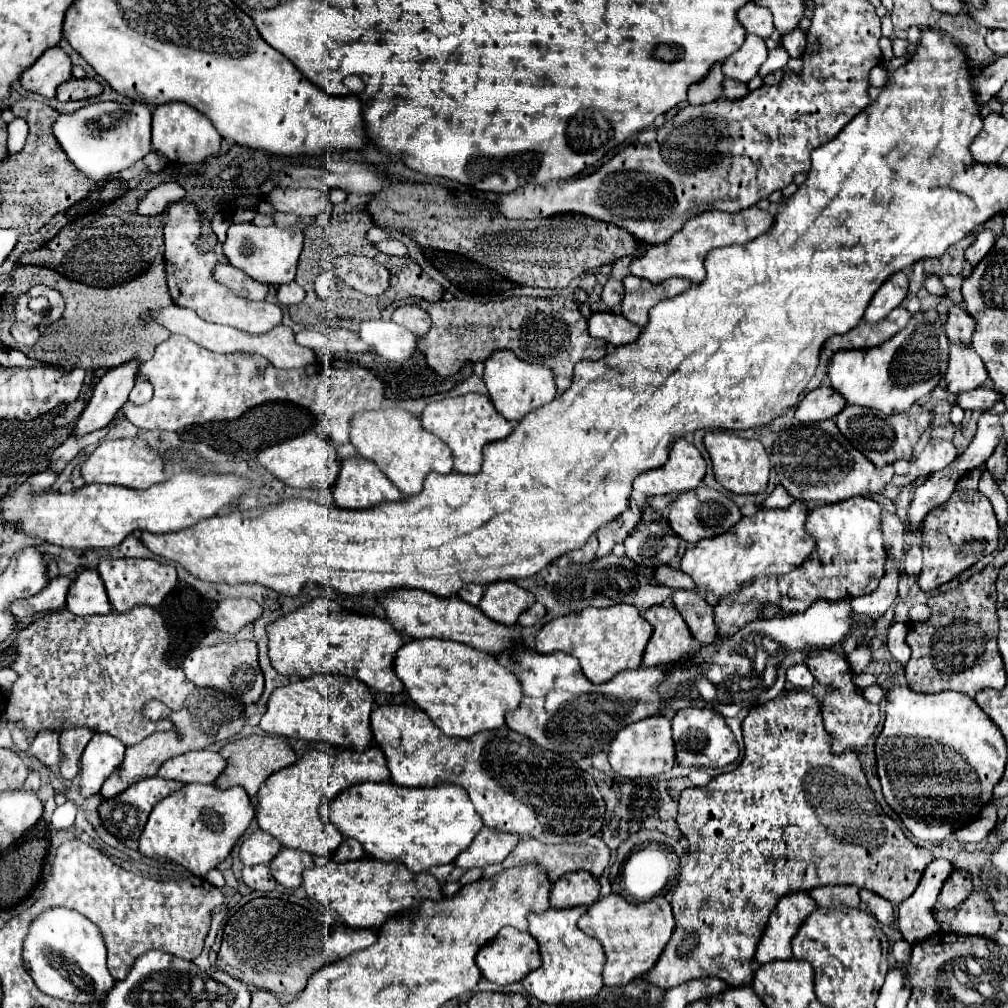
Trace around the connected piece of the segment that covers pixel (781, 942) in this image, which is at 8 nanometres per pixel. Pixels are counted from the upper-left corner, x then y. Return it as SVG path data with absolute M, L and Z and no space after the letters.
M790 893L788 897L782 897L764 929L754 961L764 965L776 959L792 959L790 941L798 933L800 921L804 921L814 909L816 903L806 893Z

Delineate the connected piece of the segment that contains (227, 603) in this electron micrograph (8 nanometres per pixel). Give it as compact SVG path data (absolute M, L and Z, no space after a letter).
M222 599L212 611L216 629L224 633L238 633L242 627L260 619L262 607L254 599Z

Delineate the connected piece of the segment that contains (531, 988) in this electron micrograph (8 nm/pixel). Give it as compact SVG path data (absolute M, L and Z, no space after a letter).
M572 907L560 911L548 909L548 913L528 917L530 923L528 931L540 945L542 967L528 973L522 979L522 985L532 997L536 997L542 1003L556 1005L562 1001L580 1001L596 997L596 993L600 993L600 989L604 987L602 983L602 967L606 963L604 949L596 939L582 933L576 925L584 913L586 907Z

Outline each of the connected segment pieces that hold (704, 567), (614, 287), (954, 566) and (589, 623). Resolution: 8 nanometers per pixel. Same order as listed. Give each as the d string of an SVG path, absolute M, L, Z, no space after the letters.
M794 501L786 509L758 509L750 517L742 517L734 529L748 529L746 537L726 531L722 535L688 545L682 557L682 571L688 573L696 585L708 589L714 599L740 589L740 585L760 575L786 575L796 569L810 553L816 551L816 539L806 531L806 517L810 509L802 501Z
M608 279L608 283L604 285L602 289L602 301L610 307L618 305L622 301L622 295L624 295L624 285L620 281L614 281L614 279Z
M980 469L968 471L958 481L952 497L926 515L922 523L924 565L918 575L918 585L922 591L932 591L964 571L966 555L990 555L998 547L1000 525L990 501L978 491L978 479Z
M619 603L606 608L586 607L580 613L570 613L546 623L536 637L536 651L542 655L556 651L574 655L592 683L606 683L620 671L640 669L650 637L652 625L632 605Z

